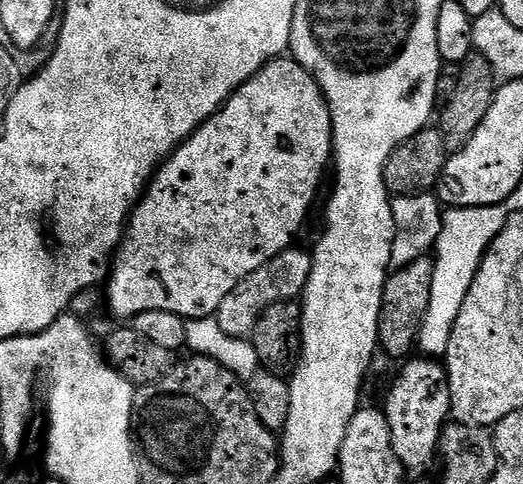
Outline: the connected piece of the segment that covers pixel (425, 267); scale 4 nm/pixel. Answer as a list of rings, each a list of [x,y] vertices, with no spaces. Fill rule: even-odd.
[[[427,256],[412,260],[404,268],[394,270],[386,279],[386,290],[382,293],[382,307],[378,321],[378,345],[387,350],[392,357],[402,360],[418,345],[420,328],[432,300],[432,276],[434,275],[434,258]]]

